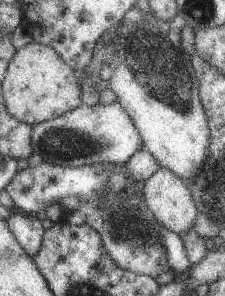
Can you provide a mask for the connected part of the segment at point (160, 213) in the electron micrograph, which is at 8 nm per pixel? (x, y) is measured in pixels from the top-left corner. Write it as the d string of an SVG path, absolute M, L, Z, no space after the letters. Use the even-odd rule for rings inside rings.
M159 167L143 180L141 193L160 226L175 234L192 228L198 210L187 183L175 173Z

